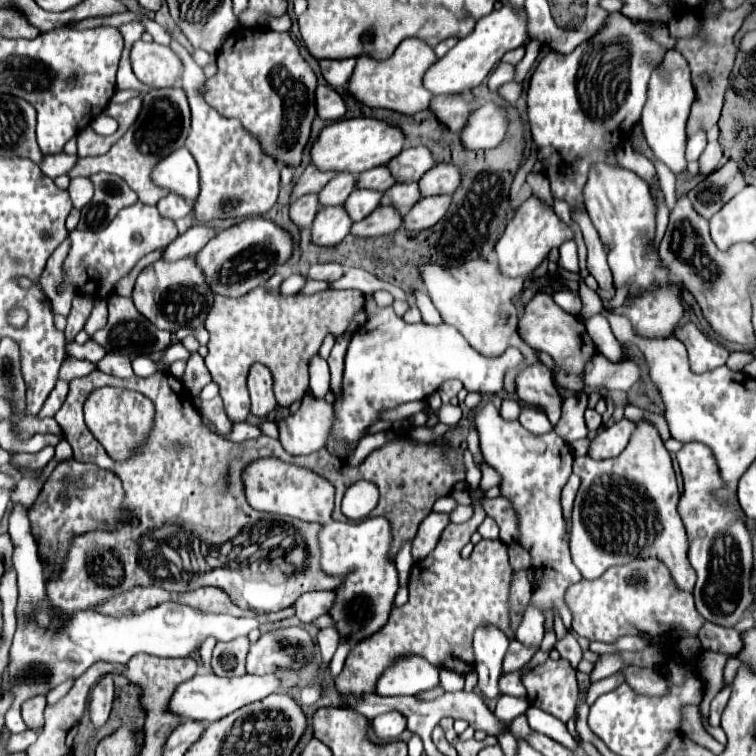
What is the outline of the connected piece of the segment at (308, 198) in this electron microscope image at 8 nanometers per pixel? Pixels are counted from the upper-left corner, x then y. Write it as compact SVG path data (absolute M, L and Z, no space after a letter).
M306 194L306 196L302 196L302 200L296 200L292 204L290 218L294 224L298 224L298 228L306 228L312 224L318 210L320 210L318 194Z

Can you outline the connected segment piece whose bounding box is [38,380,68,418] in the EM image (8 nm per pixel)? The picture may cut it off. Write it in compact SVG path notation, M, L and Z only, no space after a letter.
M58 380L58 384L54 386L54 390L50 392L50 396L46 398L46 402L44 402L42 410L38 412L38 418L48 418L48 416L54 416L54 414L60 410L60 406L64 404L66 394L68 394L68 382Z

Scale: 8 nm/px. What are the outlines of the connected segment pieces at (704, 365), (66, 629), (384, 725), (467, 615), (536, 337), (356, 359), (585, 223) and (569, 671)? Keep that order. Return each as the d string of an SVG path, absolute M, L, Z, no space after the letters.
M684 324L682 328L678 328L676 336L686 344L688 356L690 356L690 366L698 374L724 366L730 356L730 352L726 348L722 348L720 344L706 338L694 324Z
M14 506L10 514L10 538L14 544L12 564L18 572L18 590L20 590L18 608L16 608L18 630L12 640L10 662L8 662L8 680L14 692L14 704L6 714L6 728L12 734L18 734L22 730L20 706L24 700L36 694L48 694L50 688L58 686L66 678L78 678L98 660L126 664L138 652L146 652L160 658L186 658L194 650L198 650L208 636L214 636L216 640L226 642L238 636L248 636L250 630L260 626L256 618L210 614L198 608L190 608L188 604L162 602L154 608L148 608L142 614L122 616L122 618L102 616L94 610L76 612L60 628L52 628L44 632L30 618L38 602L46 604L46 594L42 586L42 566L38 560L38 544L30 532L30 520L26 516L26 510L20 506Z
M388 712L372 720L372 732L382 742L394 742L406 728L406 718L398 712Z
M476 486L470 492L474 500L474 516L462 524L448 524L430 556L412 566L408 602L392 609L388 624L380 632L368 640L362 640L350 650L344 670L336 678L338 694L374 694L378 676L382 676L388 664L394 664L402 656L414 654L426 658L440 670L466 676L474 672L472 638L474 630L480 626L496 626L508 636L508 640L516 638L514 630L510 628L510 584L514 570L508 562L508 546L498 538L482 540L474 546L468 560L460 558L460 550L470 542L471 536L486 518L486 510L480 504L484 490Z
M542 292L542 294L536 294L526 304L524 318L518 324L518 332L528 346L552 356L552 360L554 360L554 380L556 380L558 386L574 390L574 392L586 390L584 368L596 356L596 346L594 346L592 338L588 336L584 322L578 316L572 316L572 314L564 312L560 306L554 304L550 294Z
M366 296L364 310L368 312L368 320L353 337L346 350L346 366L342 378L342 394L334 402L334 422L332 422L332 440L334 442L360 442L368 434L368 428L380 422L382 412L392 410L400 404L412 400L426 400L434 394L442 382L456 378L462 380L468 392L478 394L500 394L504 390L504 372L506 364L502 358L490 358L478 354L470 344L448 324L428 326L428 324L406 324L400 316L396 316L392 306L378 306L372 296Z
M574 212L572 220L582 228L582 234L584 234L584 242L586 242L586 248L588 248L588 270L590 270L590 274L598 280L598 286L602 290L612 290L614 288L612 272L608 268L606 250L604 250L604 244L600 242L600 236L598 236L596 228L592 226L586 212L584 214Z
M546 660L544 664L524 670L522 684L528 690L528 700L536 708L564 722L574 716L578 686L576 670L570 666L568 660Z

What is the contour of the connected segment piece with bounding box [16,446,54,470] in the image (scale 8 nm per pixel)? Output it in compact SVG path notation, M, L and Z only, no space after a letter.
M44 446L38 454L18 454L16 460L22 464L22 466L30 466L32 470L40 470L42 466L46 466L50 460L54 458L54 446Z

